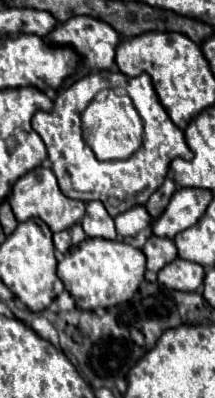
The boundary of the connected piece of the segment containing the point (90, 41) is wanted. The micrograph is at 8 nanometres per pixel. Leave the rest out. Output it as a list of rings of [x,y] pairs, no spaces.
[[[72,16],[54,28],[46,40],[58,46],[72,46],[82,56],[82,64],[98,70],[110,70],[114,64],[116,46],[122,38],[102,20],[94,20],[92,16]]]

